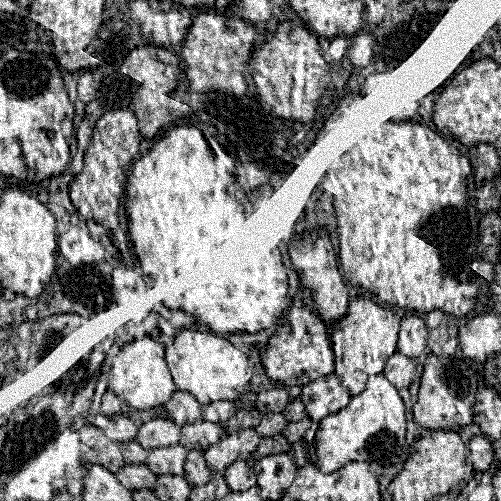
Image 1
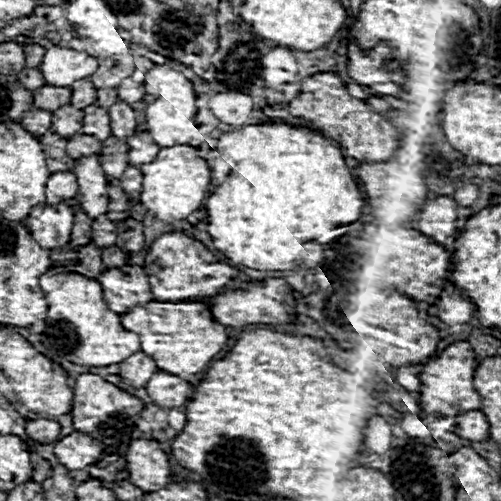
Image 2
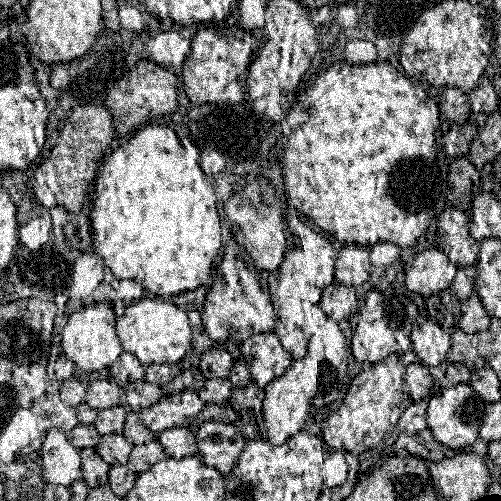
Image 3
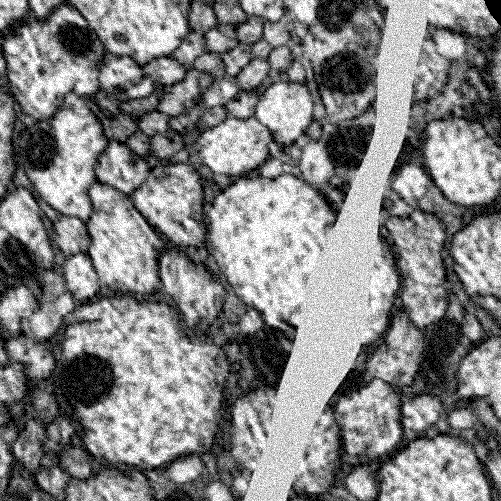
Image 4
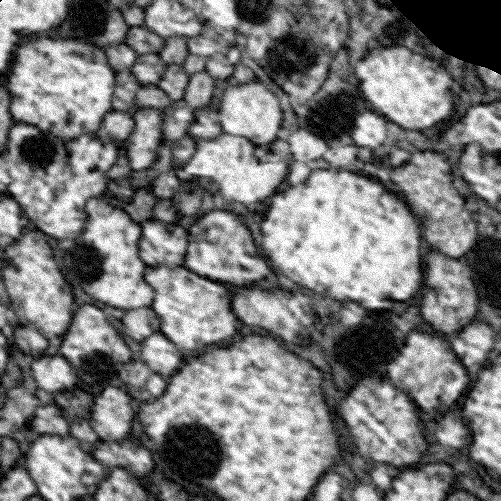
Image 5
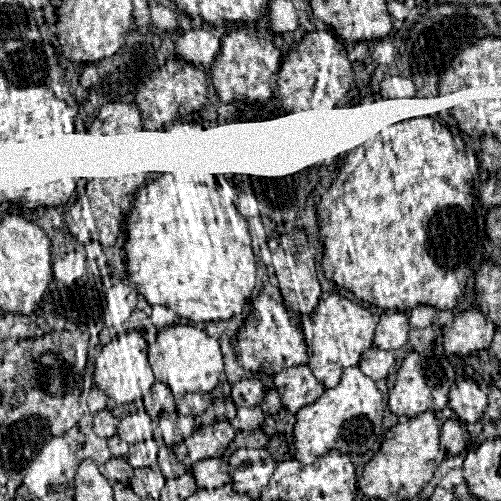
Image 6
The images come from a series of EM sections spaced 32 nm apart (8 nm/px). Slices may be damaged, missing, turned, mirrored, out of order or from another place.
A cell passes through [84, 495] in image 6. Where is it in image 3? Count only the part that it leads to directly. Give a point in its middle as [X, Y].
[60, 462]

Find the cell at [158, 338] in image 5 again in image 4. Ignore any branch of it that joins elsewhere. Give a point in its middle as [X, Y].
[80, 276]

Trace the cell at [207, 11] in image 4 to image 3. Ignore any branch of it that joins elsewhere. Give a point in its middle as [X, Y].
[122, 477]

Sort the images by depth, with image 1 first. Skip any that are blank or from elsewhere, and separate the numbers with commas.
1, 2, 5, 4, 6, 3

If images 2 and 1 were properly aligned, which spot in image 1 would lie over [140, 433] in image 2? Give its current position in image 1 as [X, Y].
[455, 351]

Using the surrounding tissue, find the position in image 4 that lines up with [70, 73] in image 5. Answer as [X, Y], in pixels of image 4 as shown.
[146, 2]

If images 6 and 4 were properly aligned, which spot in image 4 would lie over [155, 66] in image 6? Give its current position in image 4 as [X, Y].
[420, 373]

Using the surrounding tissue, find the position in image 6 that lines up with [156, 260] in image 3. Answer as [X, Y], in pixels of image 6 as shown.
[189, 286]

